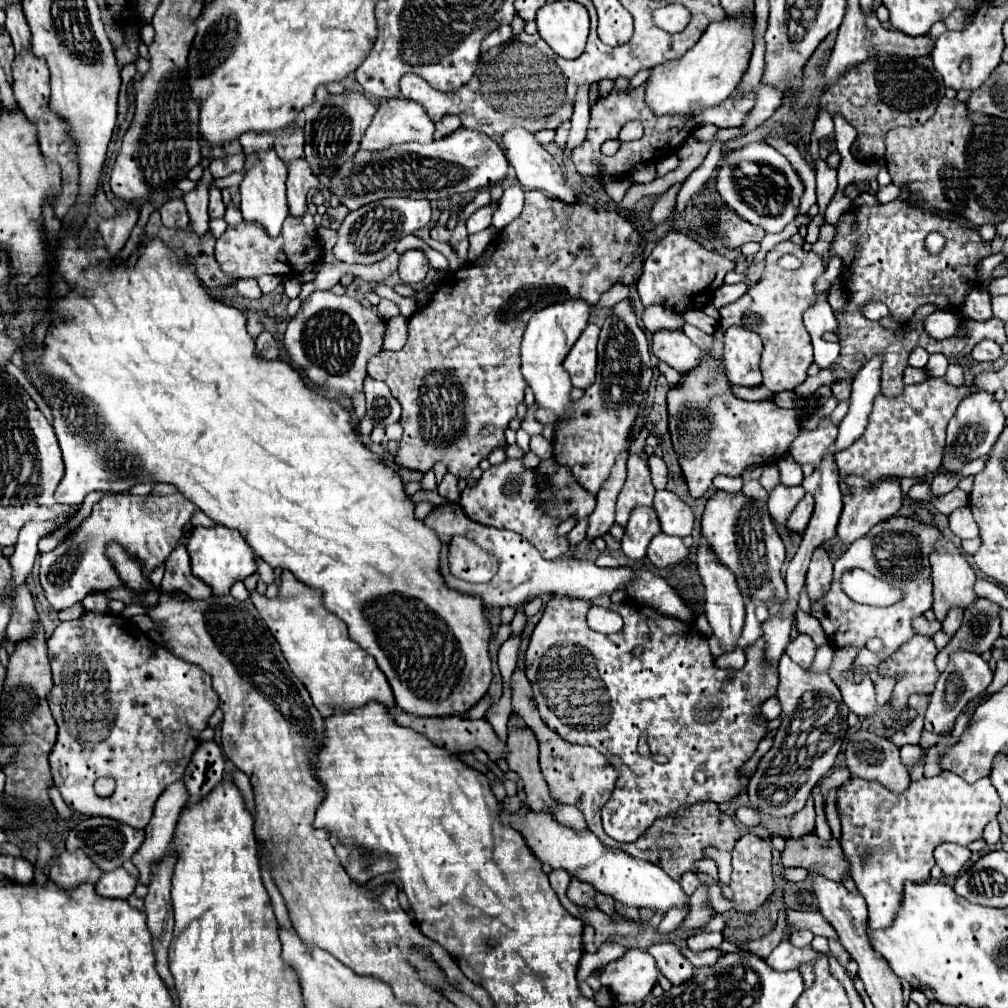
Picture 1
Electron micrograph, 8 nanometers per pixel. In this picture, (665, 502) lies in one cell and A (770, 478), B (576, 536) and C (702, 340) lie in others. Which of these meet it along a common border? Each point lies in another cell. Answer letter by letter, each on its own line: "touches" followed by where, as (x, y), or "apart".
A: apart
B: apart
C: apart

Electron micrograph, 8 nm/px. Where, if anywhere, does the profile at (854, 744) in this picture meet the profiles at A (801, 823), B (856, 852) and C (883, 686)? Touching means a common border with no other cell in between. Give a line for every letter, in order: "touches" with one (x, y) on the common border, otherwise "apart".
A: apart
B: touches (882, 784)
C: apart

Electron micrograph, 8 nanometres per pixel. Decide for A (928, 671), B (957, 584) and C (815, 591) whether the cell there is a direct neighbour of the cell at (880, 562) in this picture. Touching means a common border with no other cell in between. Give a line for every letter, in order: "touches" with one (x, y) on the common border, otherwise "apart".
A: touches (895, 651)
B: touches (930, 571)
C: touches (829, 583)

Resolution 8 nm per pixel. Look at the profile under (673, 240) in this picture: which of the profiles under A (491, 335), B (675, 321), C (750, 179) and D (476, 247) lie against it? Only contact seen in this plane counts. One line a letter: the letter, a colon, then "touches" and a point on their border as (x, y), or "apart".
A: touches (642, 271)
B: touches (664, 306)
C: apart
D: apart

